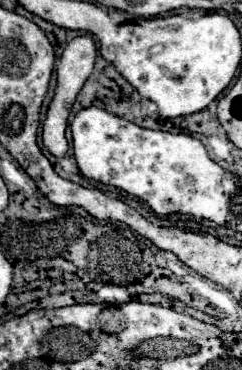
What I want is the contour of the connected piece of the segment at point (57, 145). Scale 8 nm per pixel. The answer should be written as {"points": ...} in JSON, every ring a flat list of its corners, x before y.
{"points":[[81,35,81,37,75,37,65,47,65,51,63,51,63,55,59,59,59,65,57,65,57,89,55,89,55,97,53,97,51,105,49,105,49,111,47,111,47,119,43,123,43,145,55,157,63,157,69,151,69,143,67,143,67,137,65,137,67,121,69,121,69,111,71,111,71,107,75,103,77,93,81,91,81,87,85,85,87,77,93,71,95,55,97,55,97,49,95,49,93,39,87,37,87,35]]}

